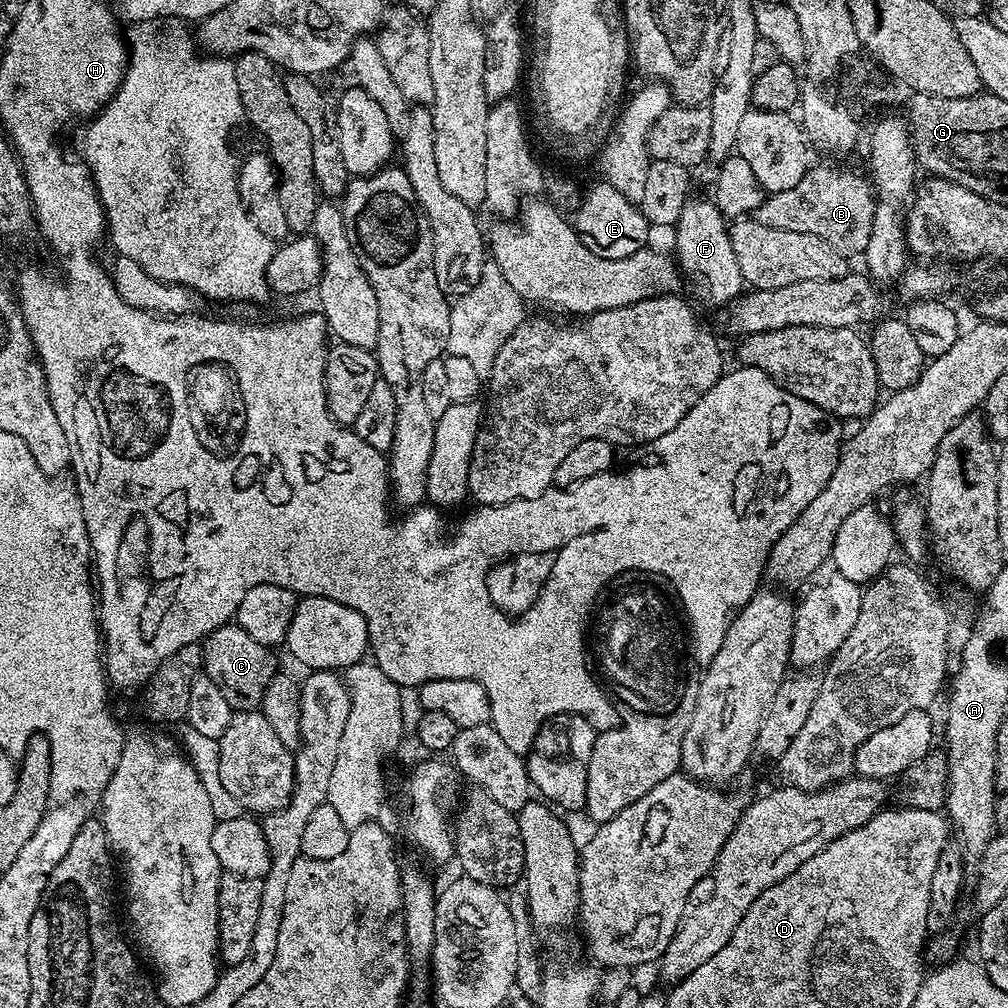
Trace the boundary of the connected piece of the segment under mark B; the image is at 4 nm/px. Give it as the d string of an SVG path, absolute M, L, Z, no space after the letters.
M813 166L806 174L802 174L796 186L788 190L769 192L758 209L758 218L762 226L774 226L778 230L795 230L797 234L814 234L814 238L822 238L834 246L844 256L859 257L869 241L871 227L874 225L874 214L877 197L869 181L855 176L852 172L839 172L836 168L819 168Z

